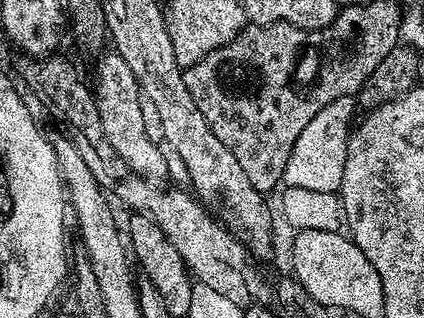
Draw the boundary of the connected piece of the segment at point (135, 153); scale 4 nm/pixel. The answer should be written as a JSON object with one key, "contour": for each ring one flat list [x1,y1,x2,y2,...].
{"contour":[[116,50,106,51,101,58,102,60,97,64,95,99,99,106,99,122,103,122,105,140,111,142,111,146,115,146,115,150,119,150,119,158,123,158,123,162,127,162,127,166,135,175,144,176,146,180,154,182,164,181,169,174,165,161,166,153,158,141,152,140,147,135,143,122,141,87,135,74,131,74,131,66,127,66,127,62,123,62,123,58]]}

